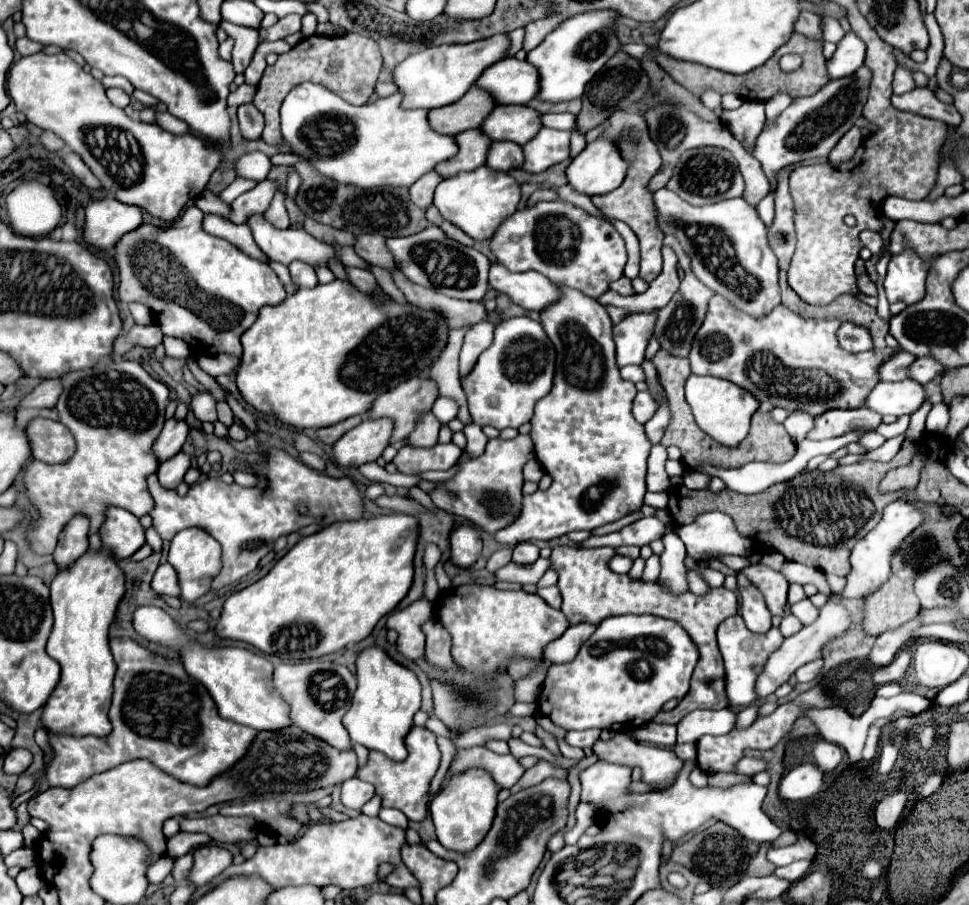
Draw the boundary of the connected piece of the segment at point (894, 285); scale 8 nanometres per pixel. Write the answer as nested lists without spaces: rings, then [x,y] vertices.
[[[909,247],[893,255],[883,283],[889,303],[903,301],[907,305],[913,305],[925,297],[925,277],[935,259],[937,257],[921,259],[915,251],[909,251]]]

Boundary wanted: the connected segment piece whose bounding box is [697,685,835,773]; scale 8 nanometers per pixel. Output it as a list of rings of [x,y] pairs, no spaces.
[[[821,685],[813,687],[811,691],[801,693],[797,699],[783,703],[773,711],[769,717],[761,717],[761,725],[752,725],[746,729],[733,729],[722,736],[705,735],[697,743],[697,761],[699,767],[707,773],[719,773],[719,771],[733,771],[733,765],[743,757],[743,749],[771,749],[777,745],[777,741],[791,729],[793,721],[801,715],[805,707],[833,707],[835,699],[825,693]]]

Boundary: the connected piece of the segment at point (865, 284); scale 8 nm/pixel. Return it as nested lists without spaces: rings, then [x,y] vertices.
[[[857,259],[857,263],[855,263],[855,273],[857,273],[857,285],[859,285],[859,291],[865,293],[865,295],[877,295],[875,283],[867,277],[867,271],[865,271],[865,265],[863,265],[863,259]]]

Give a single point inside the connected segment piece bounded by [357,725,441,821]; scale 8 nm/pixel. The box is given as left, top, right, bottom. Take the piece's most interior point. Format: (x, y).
(404, 785)

